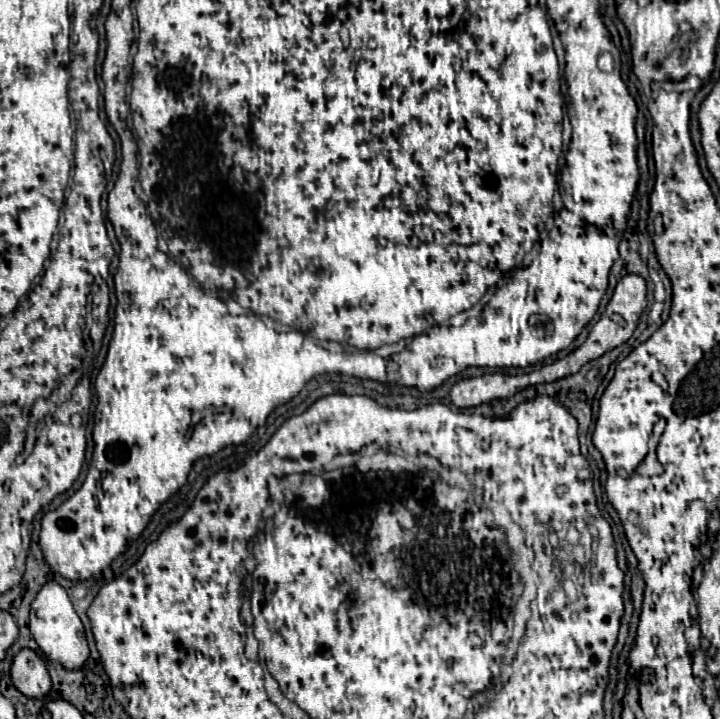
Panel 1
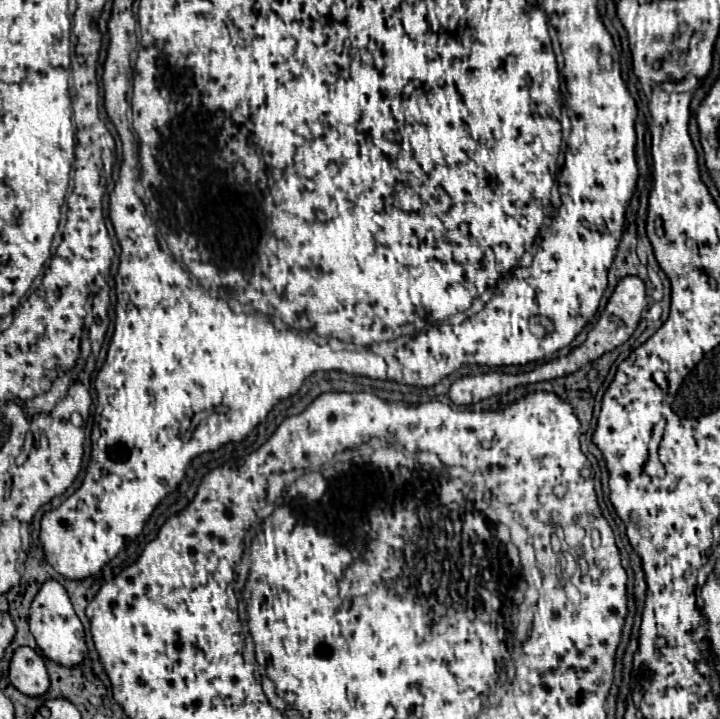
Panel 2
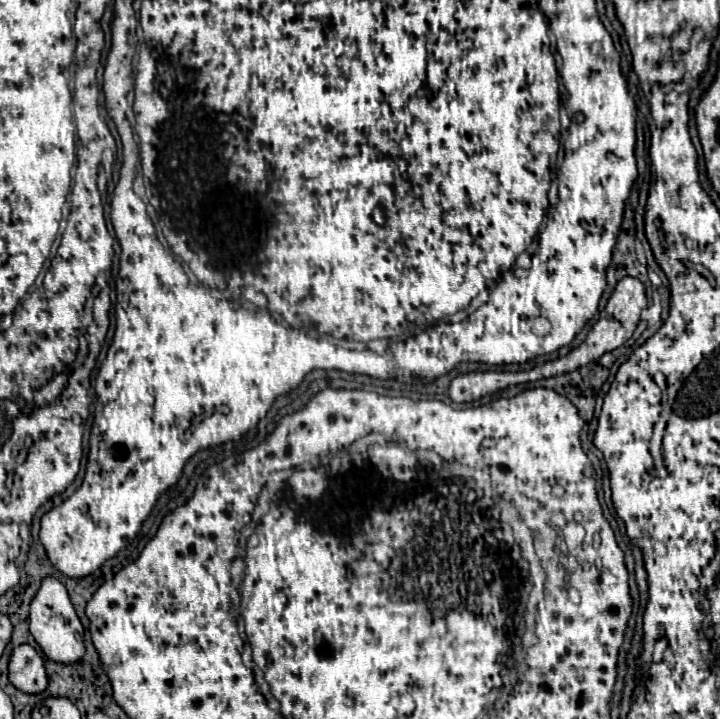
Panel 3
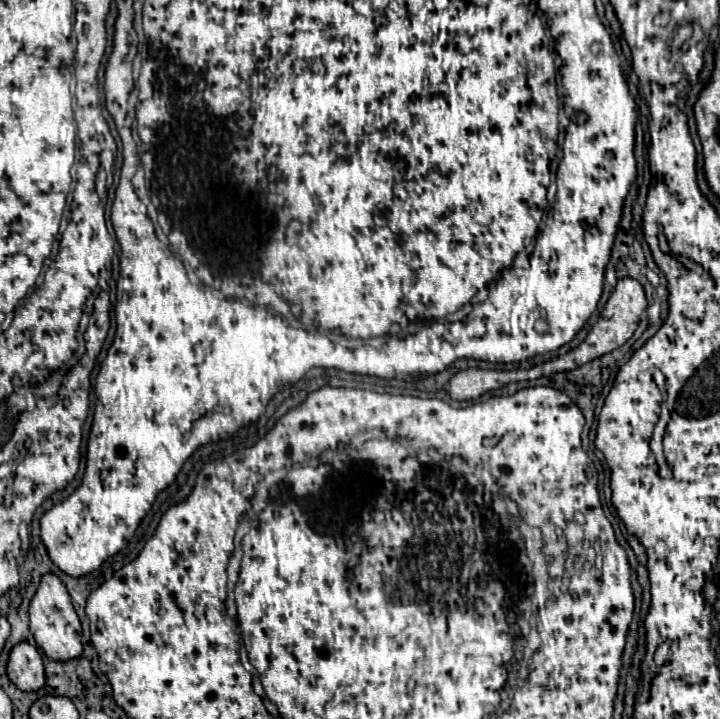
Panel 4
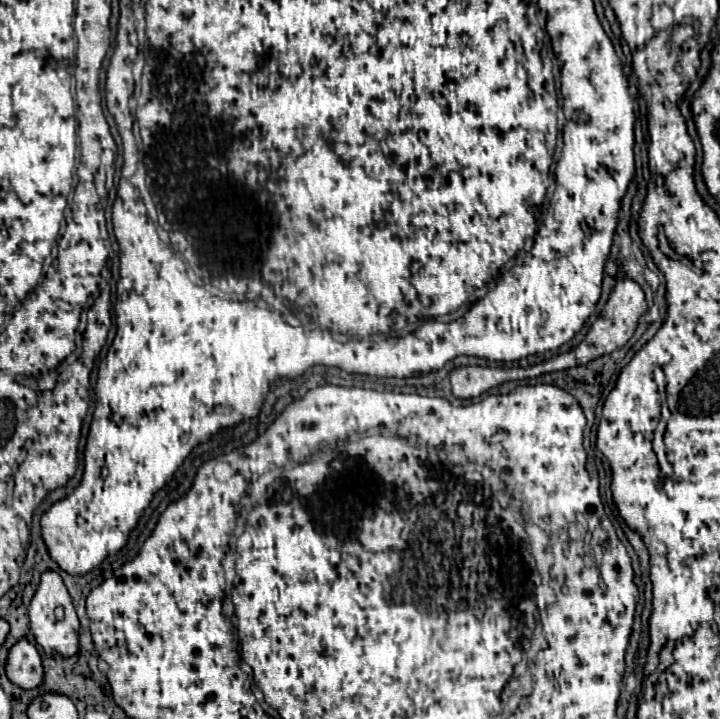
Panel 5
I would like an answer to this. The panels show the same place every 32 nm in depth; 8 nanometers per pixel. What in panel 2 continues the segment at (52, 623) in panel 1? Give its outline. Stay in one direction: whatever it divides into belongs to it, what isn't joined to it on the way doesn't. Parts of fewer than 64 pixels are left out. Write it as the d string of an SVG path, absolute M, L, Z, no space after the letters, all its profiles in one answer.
M46 580L40 592L36 594L32 608L30 608L30 632L36 638L36 644L40 646L44 656L66 668L74 668L82 664L82 660L88 654L88 646L84 640L84 626L80 618L76 616L64 586L58 584L56 580Z

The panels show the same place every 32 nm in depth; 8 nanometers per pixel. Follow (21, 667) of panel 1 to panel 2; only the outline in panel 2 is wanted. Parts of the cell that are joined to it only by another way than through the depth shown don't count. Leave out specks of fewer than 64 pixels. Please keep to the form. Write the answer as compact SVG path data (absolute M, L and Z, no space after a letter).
M18 648L10 662L10 682L26 696L42 696L50 688L44 658L32 648Z

